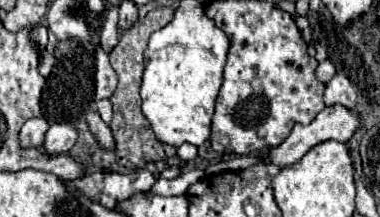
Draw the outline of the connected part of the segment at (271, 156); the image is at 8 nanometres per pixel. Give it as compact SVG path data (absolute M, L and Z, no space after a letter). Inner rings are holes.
M329 106L329 108L323 108L315 120L307 126L293 126L291 134L279 144L279 146L273 146L269 152L267 152L267 158L263 162L269 162L269 164L275 164L279 168L287 168L287 166L293 166L295 162L299 162L313 146L325 142L325 140L337 140L337 142L349 142L349 138L353 136L353 132L357 130L359 126L359 116L357 112L351 112L343 106Z

